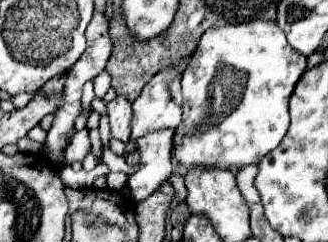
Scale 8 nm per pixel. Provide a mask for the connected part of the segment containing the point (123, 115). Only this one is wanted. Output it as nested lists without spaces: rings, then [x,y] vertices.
[[[117,96],[107,104],[107,110],[109,110],[111,134],[127,144],[131,138],[131,120],[133,120],[131,102],[125,96]]]

